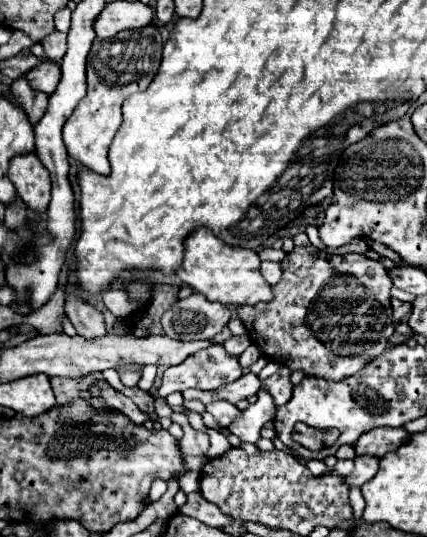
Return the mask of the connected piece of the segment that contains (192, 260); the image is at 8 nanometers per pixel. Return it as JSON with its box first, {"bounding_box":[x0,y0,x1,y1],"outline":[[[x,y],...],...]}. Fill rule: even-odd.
{"bounding_box":[177,228,273,306],"outline":[[[197,228],[185,240],[185,258],[181,268],[177,270],[177,276],[183,284],[191,286],[195,292],[201,292],[211,302],[223,302],[227,306],[255,306],[259,302],[271,302],[273,298],[271,286],[259,272],[259,264],[261,260],[253,250],[229,246],[219,240],[209,228]]]}

